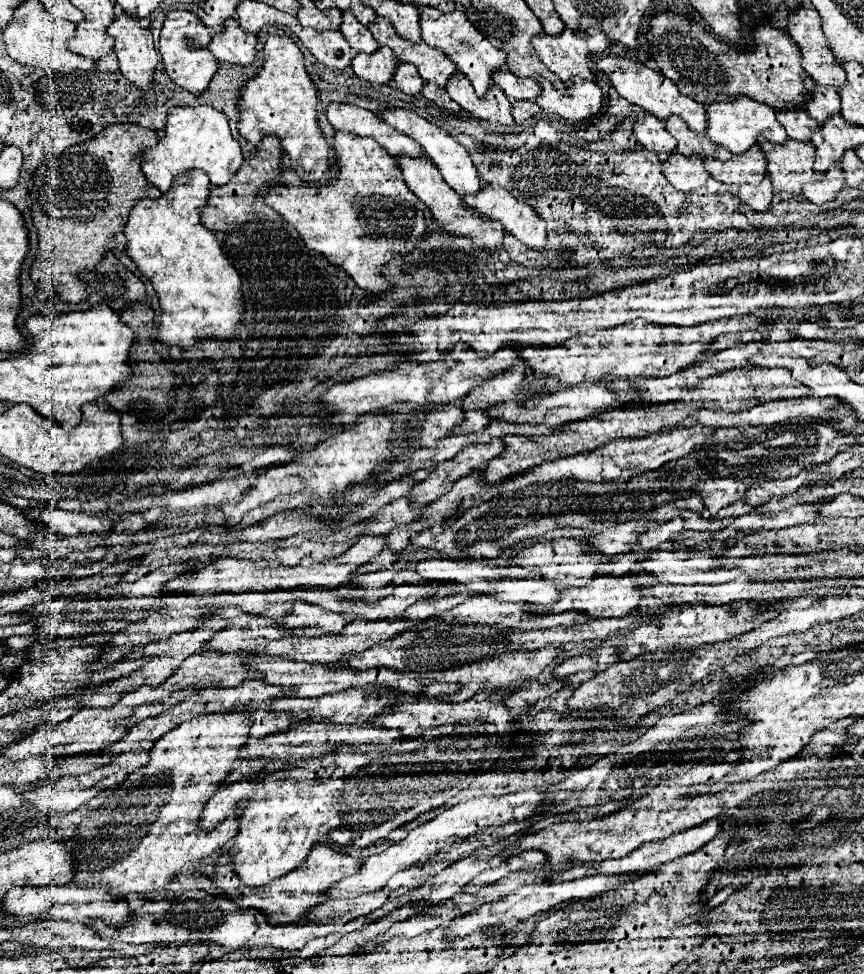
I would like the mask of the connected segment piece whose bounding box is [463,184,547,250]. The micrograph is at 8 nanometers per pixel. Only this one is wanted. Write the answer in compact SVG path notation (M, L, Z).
M487 184L487 186L481 186L479 192L475 194L467 194L463 196L463 202L471 208L475 208L479 214L485 214L497 222L503 224L505 232L509 232L511 236L515 236L517 240L521 240L523 244L527 244L529 248L537 248L541 250L547 242L547 232L545 232L545 220L531 208L527 206L525 202L519 202L515 196L511 196L507 190L503 188L495 188L493 184Z

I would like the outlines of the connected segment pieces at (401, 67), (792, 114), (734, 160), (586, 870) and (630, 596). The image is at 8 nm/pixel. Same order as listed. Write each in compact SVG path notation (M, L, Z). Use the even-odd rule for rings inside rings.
M397 64L395 76L393 76L397 88L405 94L419 94L423 88L423 80L419 72L415 72L413 64Z
M789 108L789 110L775 110L777 114L777 120L779 124L787 130L787 136L789 138L795 138L795 140L803 140L803 142L809 142L811 140L811 134L815 130L819 130L819 126L815 124L815 120L811 120L807 116L805 110L801 108Z
M757 144L751 146L747 154L731 156L731 160L727 162L705 158L703 164L715 180L727 184L759 184L767 172L767 160Z
M717 820L709 822L709 824L703 824L703 826L697 826L697 828L691 828L687 832L681 832L681 834L673 834L669 836L667 840L661 840L661 842L647 842L647 844L641 844L639 848L635 848L631 854L627 854L625 858L619 858L619 860L605 860L605 862L581 862L581 864L571 864L569 870L563 870L563 872L555 872L551 874L545 882L567 882L567 880L577 880L577 878L583 878L583 876L597 876L597 874L605 874L605 876L611 876L611 874L647 874L647 872L657 872L661 864L667 864L671 860L677 860L679 856L685 856L685 854L691 854L695 850L699 850L703 844L707 844L711 838L715 838L717 834L721 832L721 826Z
M601 576L591 580L585 588L565 588L563 596L551 604L551 606L539 606L539 604L531 604L527 608L527 612L535 612L535 614L559 614L559 612L587 612L587 616L591 618L621 618L621 616L629 616L633 612L637 612L637 602L643 598L641 588L635 586L637 576Z

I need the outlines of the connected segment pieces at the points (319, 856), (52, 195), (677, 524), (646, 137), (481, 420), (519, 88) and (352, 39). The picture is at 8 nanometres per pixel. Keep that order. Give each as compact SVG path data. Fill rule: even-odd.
M315 844L300 867L289 872L287 876L263 886L243 886L233 870L233 864L217 864L213 874L209 874L209 878L227 898L231 898L241 908L255 908L261 911L267 916L269 924L275 926L276 924L285 924L285 922L299 922L301 916L305 916L305 912L309 908L327 900L325 890L331 882L341 880L343 876L357 874L359 866L361 866L361 860L341 854L341 852L335 852L327 845Z
M111 124L103 128L103 132L91 138L85 144L67 148L61 156L55 156L55 164L39 164L39 170L25 170L29 178L29 196L31 196L31 216L39 236L39 252L31 266L31 280L33 274L43 270L47 272L47 280L53 284L55 290L61 286L79 282L79 288L85 288L81 282L83 270L95 270L97 264L107 254L107 242L117 234L123 232L127 224L129 210L133 208L135 200L141 198L159 198L161 192L149 184L141 172L141 160L147 148L159 142L153 130L147 130L137 124Z
M672 519L669 523L662 524L654 530L650 529L639 536L632 551L651 551L657 548L661 543L667 541L672 534L681 533L682 531L684 531L683 519Z
M645 114L643 120L635 120L633 134L637 142L641 142L643 148L647 148L649 152L671 154L677 146L673 136L669 136L669 132L665 130L665 124L651 114Z
M469 410L469 412L465 412L463 420L457 424L455 434L471 434L471 432L477 432L477 430L485 428L489 420L491 418L483 410Z
M499 68L499 72L495 72L493 82L507 94L507 98L511 102L517 100L535 100L535 96L541 94L541 86L531 80L531 78L515 78L507 68Z
M343 12L343 22L341 22L339 30L345 36L345 40L349 42L349 46L353 50L357 50L357 52L371 54L371 52L375 52L379 48L377 40L371 36L369 28L359 24L351 12Z

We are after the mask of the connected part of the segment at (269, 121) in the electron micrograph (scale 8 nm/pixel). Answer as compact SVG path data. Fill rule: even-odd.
M271 26L263 46L263 64L259 72L239 88L239 134L251 144L259 144L263 136L277 134L285 154L291 158L291 168L303 182L325 182L331 178L329 146L317 124L317 90L307 76L303 52L291 36L281 28Z

